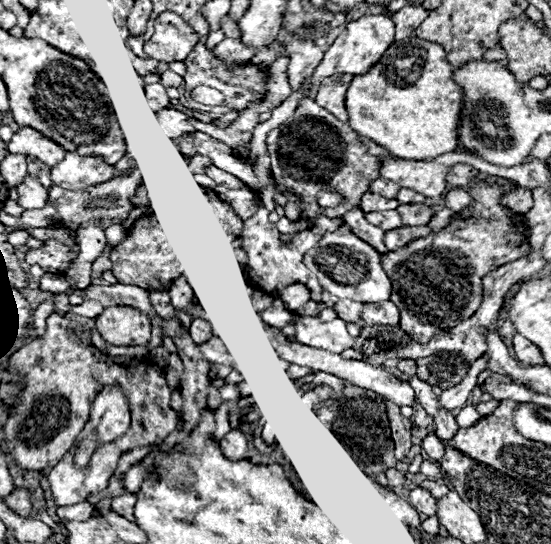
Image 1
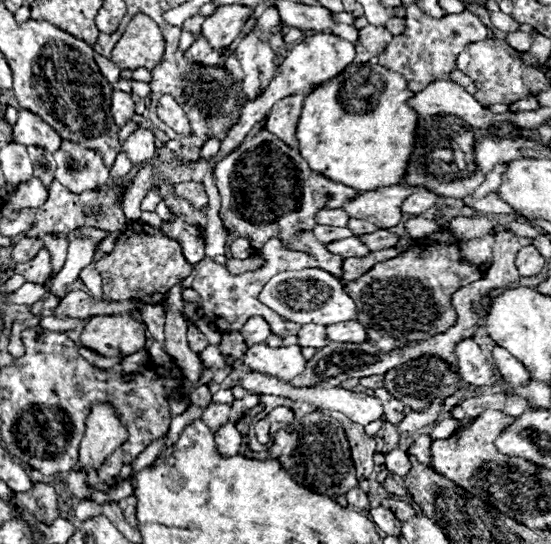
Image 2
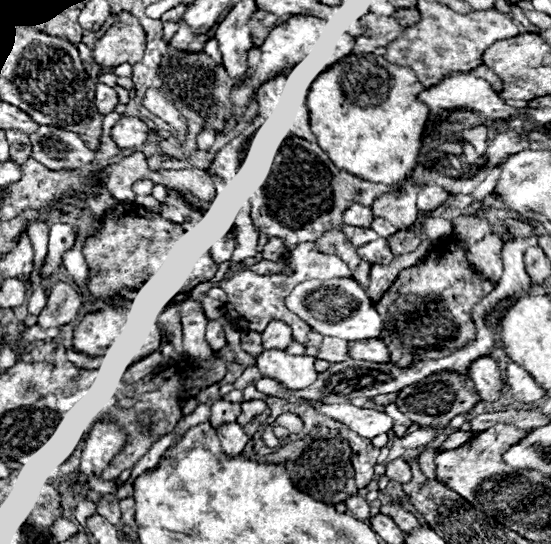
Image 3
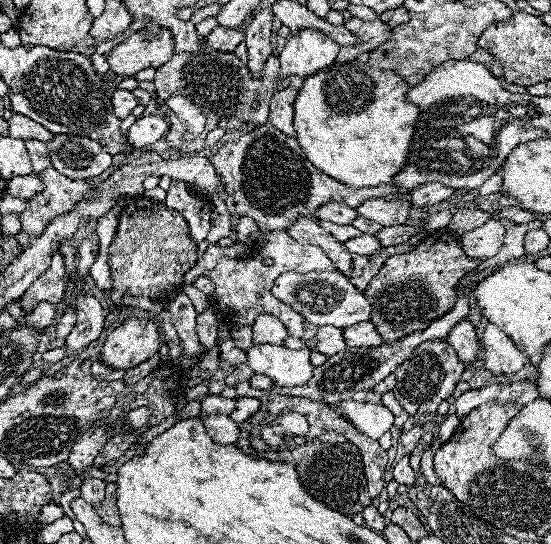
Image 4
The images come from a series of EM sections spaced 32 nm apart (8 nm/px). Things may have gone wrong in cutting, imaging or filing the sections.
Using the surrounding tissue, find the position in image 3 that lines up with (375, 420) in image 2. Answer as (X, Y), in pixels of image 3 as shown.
(381, 435)

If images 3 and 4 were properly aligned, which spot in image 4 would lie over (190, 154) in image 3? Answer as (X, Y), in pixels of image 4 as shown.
(199, 145)

